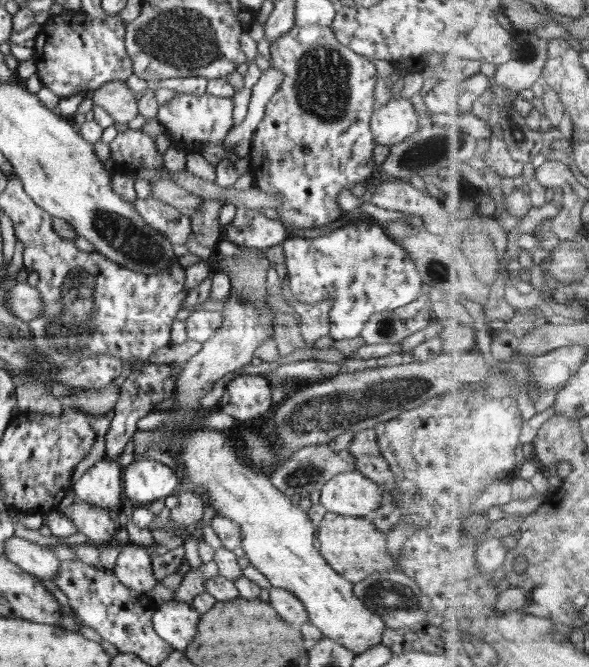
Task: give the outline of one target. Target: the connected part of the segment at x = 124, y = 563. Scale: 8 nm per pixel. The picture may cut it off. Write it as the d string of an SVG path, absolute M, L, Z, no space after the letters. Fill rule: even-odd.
M132 543L121 545L120 554L114 564L114 575L124 586L136 592L148 593L158 584L152 571L151 553L144 546Z

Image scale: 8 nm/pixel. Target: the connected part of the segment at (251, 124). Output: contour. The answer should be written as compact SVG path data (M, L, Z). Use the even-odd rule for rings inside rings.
M274 66L262 71L258 82L252 88L246 118L238 126L234 125L223 140L226 152L232 154L234 146L238 146L242 140L252 138L254 130L258 128L259 122L263 119L270 97L276 93L278 85L282 83L282 77L284 77L284 72Z

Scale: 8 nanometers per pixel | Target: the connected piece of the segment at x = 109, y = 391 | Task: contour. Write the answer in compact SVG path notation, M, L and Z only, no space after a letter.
M112 381L108 386L96 388L96 390L70 391L70 396L83 413L106 417L108 412L114 410L120 397L119 392L119 387Z

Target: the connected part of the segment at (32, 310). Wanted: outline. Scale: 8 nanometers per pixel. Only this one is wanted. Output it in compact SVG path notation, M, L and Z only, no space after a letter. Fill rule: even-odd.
M16 285L6 293L6 308L20 317L24 322L36 319L42 315L42 298L35 287L29 285Z

